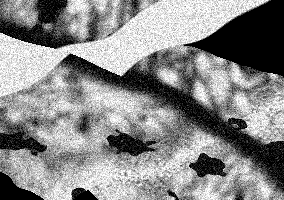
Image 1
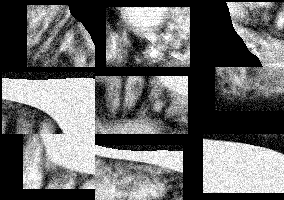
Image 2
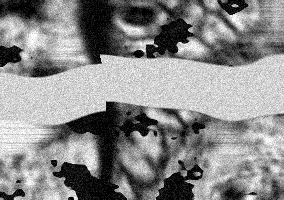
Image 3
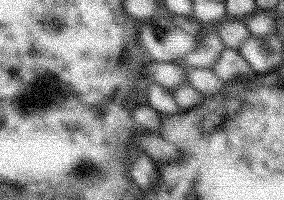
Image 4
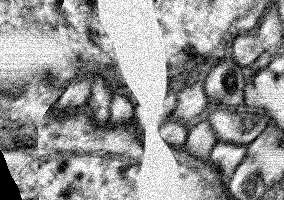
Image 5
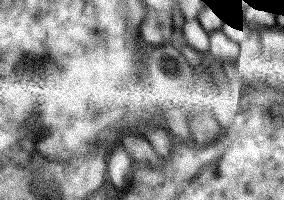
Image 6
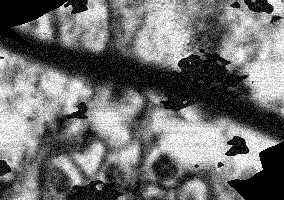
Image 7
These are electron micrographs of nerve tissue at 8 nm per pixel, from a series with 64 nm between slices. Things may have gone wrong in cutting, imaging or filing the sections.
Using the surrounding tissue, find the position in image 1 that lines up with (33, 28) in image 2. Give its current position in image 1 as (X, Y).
(104, 13)

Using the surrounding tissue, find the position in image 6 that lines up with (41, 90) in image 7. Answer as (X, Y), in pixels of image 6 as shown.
(271, 148)

